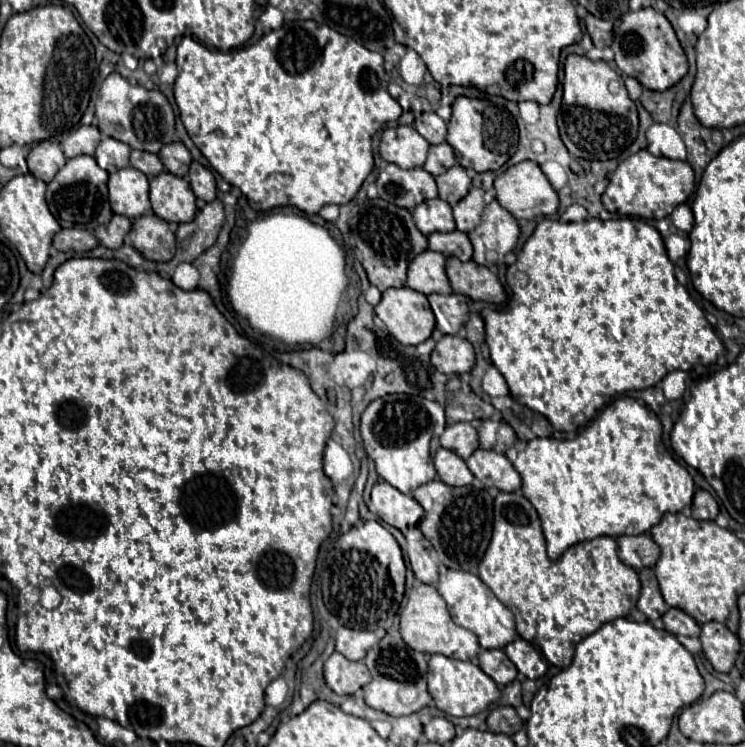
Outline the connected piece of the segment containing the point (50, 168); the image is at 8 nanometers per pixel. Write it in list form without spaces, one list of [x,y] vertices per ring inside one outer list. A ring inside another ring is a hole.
[[[40,141],[28,153],[28,169],[34,177],[40,177],[44,183],[50,183],[56,171],[66,163],[66,157],[58,143]]]

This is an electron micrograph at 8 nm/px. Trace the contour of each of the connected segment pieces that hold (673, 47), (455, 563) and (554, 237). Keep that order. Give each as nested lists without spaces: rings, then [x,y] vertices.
[[[652,7],[640,11],[628,11],[620,19],[620,27],[618,33],[614,35],[612,51],[616,55],[614,61],[618,69],[622,69],[630,77],[636,77],[646,89],[664,91],[674,83],[678,83],[688,71],[686,55],[676,39],[670,21],[662,13],[654,11]]]
[[[430,481],[426,485],[420,485],[412,495],[426,511],[424,519],[420,521],[420,529],[424,537],[432,541],[440,561],[450,569],[476,573],[478,563],[492,537],[494,499],[488,495],[488,491],[474,487],[450,487],[442,481]]]
[[[638,217],[610,219],[610,221],[588,219],[582,223],[560,223],[560,221],[544,219],[542,223],[538,223],[532,237],[524,243],[516,263],[508,267],[506,283],[512,289],[512,299],[508,301],[508,305],[504,309],[485,308],[482,311],[482,319],[486,323],[486,343],[490,347],[490,359],[508,381],[508,387],[514,399],[544,415],[558,431],[575,431],[582,425],[586,425],[604,405],[608,405],[614,397],[626,391],[648,389],[660,383],[660,379],[670,371],[676,371],[676,369],[688,371],[698,363],[714,363],[724,353],[724,345],[720,343],[714,327],[706,321],[704,311],[692,301],[688,291],[678,283],[674,275],[674,265],[668,259],[662,235],[652,225],[644,223]]]

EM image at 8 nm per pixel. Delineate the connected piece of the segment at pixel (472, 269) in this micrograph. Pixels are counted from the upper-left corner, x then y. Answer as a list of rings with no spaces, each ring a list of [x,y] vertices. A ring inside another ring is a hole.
[[[450,257],[446,263],[446,273],[454,293],[462,293],[472,297],[474,301],[502,303],[506,299],[506,291],[500,279],[484,265],[474,261],[462,263],[456,257]]]

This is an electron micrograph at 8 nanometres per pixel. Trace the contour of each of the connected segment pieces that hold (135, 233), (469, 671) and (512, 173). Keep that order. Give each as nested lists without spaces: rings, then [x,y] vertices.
[[[142,215],[134,219],[130,239],[134,249],[152,261],[170,261],[174,255],[174,233],[158,215]]]
[[[432,655],[428,679],[430,679],[430,683],[428,683],[430,695],[436,701],[436,707],[448,715],[454,715],[454,717],[482,713],[492,703],[496,703],[500,699],[500,689],[498,689],[496,681],[492,677],[488,677],[478,665],[474,665],[470,661],[450,659],[446,655]]]
[[[520,161],[508,167],[500,177],[496,177],[494,189],[496,189],[496,199],[500,201],[500,205],[504,205],[504,209],[508,209],[516,219],[534,219],[540,215],[550,217],[560,207],[558,193],[550,185],[548,177],[542,173],[540,165],[534,161]]]

